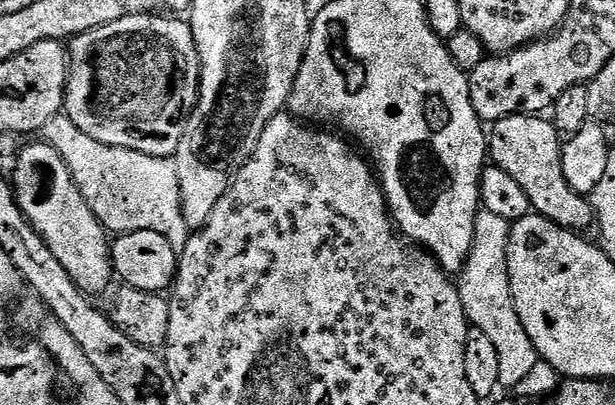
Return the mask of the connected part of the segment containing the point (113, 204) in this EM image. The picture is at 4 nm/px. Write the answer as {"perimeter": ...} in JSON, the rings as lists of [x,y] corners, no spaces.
{"perimeter":[[[64,116],[49,123],[47,141],[63,156],[83,200],[87,200],[91,212],[95,212],[110,235],[146,230],[165,236],[167,244],[179,252],[187,245],[191,231],[187,220],[183,220],[179,172],[170,159],[99,144],[99,140],[91,140],[87,132],[79,132],[73,121]]]}

